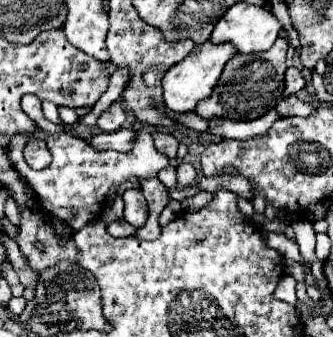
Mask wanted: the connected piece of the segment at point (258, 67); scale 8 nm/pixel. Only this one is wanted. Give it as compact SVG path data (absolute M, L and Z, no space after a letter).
M279 37L271 49L265 53L249 53L235 55L215 85L211 97L197 105L199 117L229 117L229 119L255 119L273 109L285 91L285 55L289 49L289 41Z

